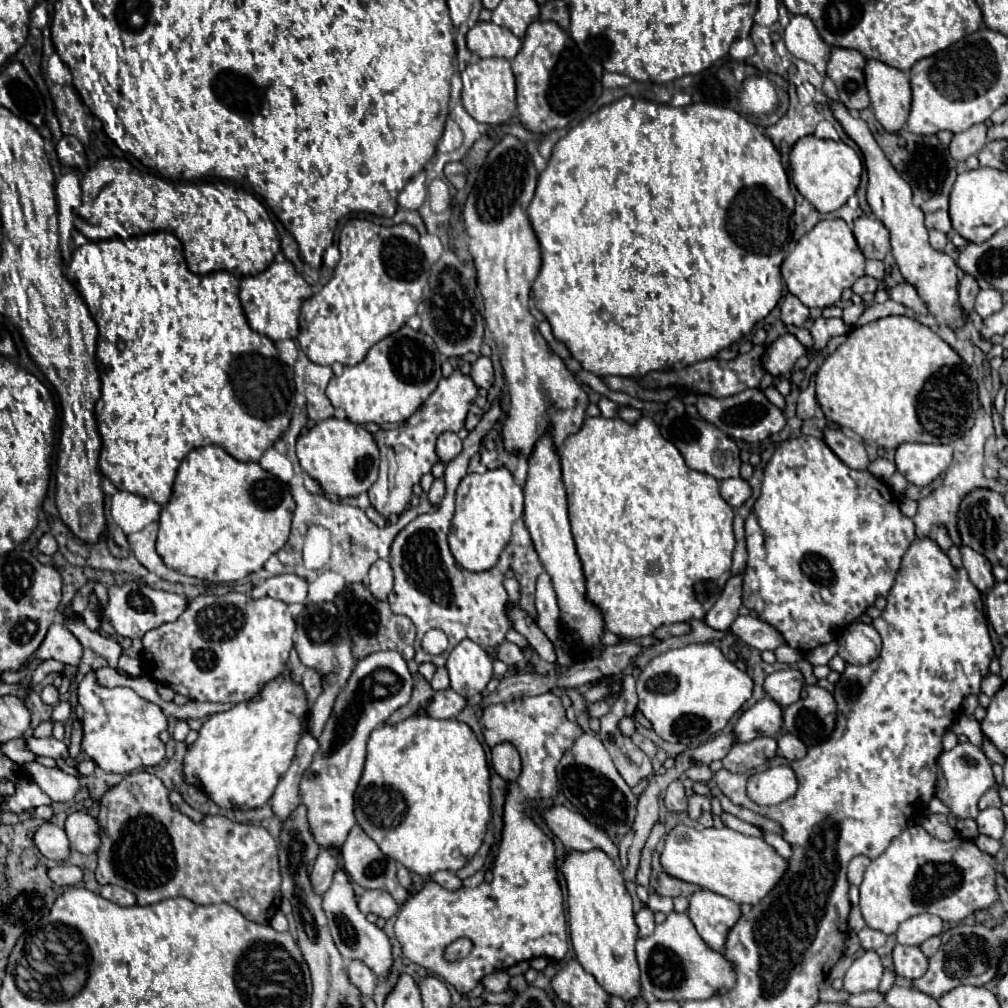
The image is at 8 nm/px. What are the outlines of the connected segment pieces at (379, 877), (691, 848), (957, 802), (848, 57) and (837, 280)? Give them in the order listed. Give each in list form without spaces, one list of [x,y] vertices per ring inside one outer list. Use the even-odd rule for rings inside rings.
[[[360,825],[352,827],[342,847],[342,857],[350,879],[360,887],[384,889],[396,899],[398,905],[408,899],[408,893],[398,885],[396,879],[396,861],[386,859],[386,855],[362,831]]]
[[[676,825],[668,831],[660,853],[660,865],[666,875],[694,883],[702,889],[724,895],[736,903],[756,905],[784,875],[788,863],[762,837],[746,837],[734,829],[710,827],[696,829]]]
[[[958,743],[954,749],[944,751],[938,757],[938,765],[944,773],[944,783],[936,787],[936,797],[950,809],[956,819],[976,819],[978,817],[978,799],[996,783],[992,775],[992,765],[980,747],[972,743]]]
[[[830,47],[828,59],[828,77],[838,89],[838,99],[848,109],[866,109],[868,91],[864,83],[864,65],[866,59],[856,49],[838,49]]]
[[[842,219],[820,221],[808,231],[782,261],[782,277],[792,295],[796,295],[806,307],[830,307],[840,301],[842,291],[864,275],[864,255],[858,249],[852,229]]]

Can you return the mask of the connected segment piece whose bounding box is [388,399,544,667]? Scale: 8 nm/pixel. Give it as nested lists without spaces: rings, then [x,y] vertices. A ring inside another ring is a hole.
[[[492,401],[490,409],[482,415],[480,423],[468,433],[468,437],[462,441],[462,453],[454,457],[454,461],[446,463],[444,471],[444,483],[446,483],[446,495],[440,501],[438,509],[434,513],[418,515],[414,521],[410,521],[394,539],[392,551],[390,551],[390,565],[394,569],[394,593],[390,593],[388,603],[394,613],[398,615],[408,615],[412,623],[416,625],[416,641],[414,641],[414,661],[424,663],[430,661],[436,667],[446,665],[444,655],[432,657],[422,651],[420,641],[422,635],[430,629],[440,629],[446,633],[450,645],[448,649],[454,649],[462,639],[472,639],[476,641],[492,659],[496,659],[496,649],[500,643],[506,641],[506,633],[512,629],[512,621],[508,619],[506,609],[510,607],[508,593],[504,589],[504,575],[506,571],[514,571],[514,577],[518,579],[520,585],[520,599],[514,603],[522,607],[532,619],[536,619],[536,607],[534,607],[534,581],[542,573],[542,563],[538,559],[538,553],[534,551],[532,545],[520,547],[520,545],[508,545],[498,561],[496,567],[482,571],[482,573],[472,573],[464,571],[452,557],[448,549],[446,535],[450,531],[450,523],[454,517],[454,493],[460,483],[460,479],[466,475],[470,459],[480,451],[480,443],[484,435],[494,427],[494,423],[500,419],[502,409],[500,401]]]

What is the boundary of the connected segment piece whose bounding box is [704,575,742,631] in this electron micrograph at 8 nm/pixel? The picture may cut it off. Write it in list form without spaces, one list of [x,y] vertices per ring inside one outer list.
[[[742,575],[732,577],[722,591],[722,597],[714,603],[714,607],[706,613],[704,623],[716,631],[728,631],[734,619],[738,617],[738,609],[742,605]]]

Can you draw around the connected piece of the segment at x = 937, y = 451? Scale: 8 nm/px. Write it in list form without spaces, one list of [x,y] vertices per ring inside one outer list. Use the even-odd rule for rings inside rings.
[[[902,443],[896,449],[896,469],[916,487],[936,481],[952,463],[950,445],[926,445],[926,443]]]

